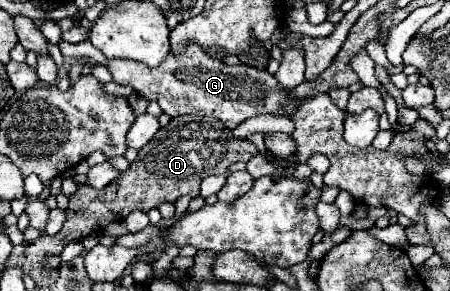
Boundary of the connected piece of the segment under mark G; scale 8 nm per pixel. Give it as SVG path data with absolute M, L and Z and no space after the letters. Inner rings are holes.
M188 44L182 56L174 56L170 52L158 68L148 68L134 60L106 60L106 68L110 70L114 82L130 86L142 96L152 90L152 102L158 102L164 114L212 116L230 130L240 126L246 118L258 114L286 114L282 104L290 94L278 86L276 78L268 74L268 70L258 70L252 66L228 66L222 60L204 56L196 44Z

